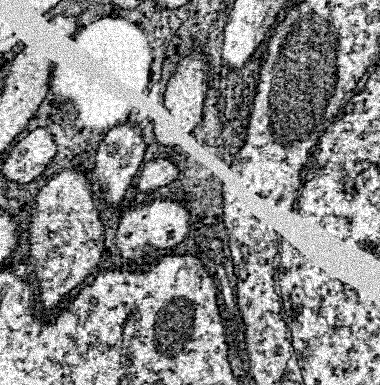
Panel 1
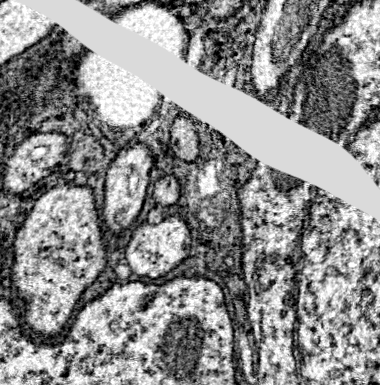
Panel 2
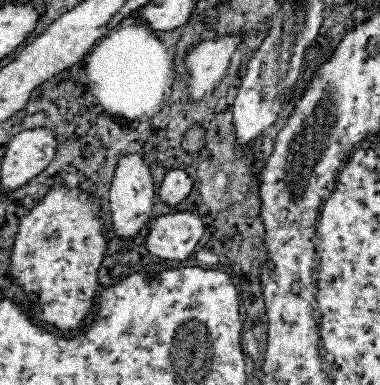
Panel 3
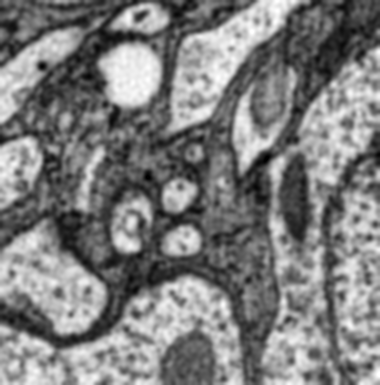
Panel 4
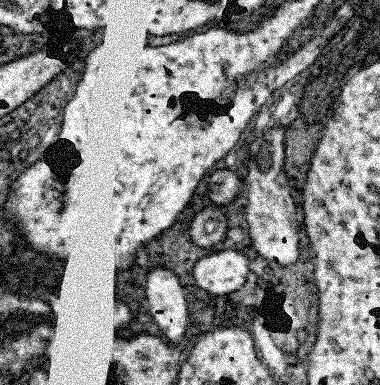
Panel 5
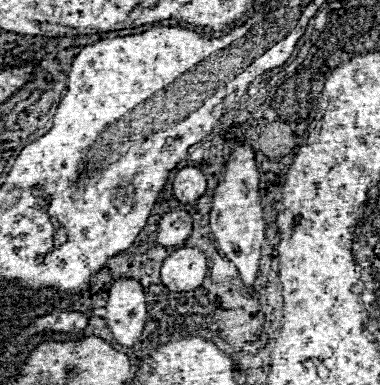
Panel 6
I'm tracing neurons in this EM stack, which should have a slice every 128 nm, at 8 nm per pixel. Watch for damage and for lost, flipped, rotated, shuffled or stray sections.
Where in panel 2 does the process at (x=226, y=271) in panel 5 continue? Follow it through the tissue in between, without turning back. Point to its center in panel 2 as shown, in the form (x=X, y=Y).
(x=154, y=251)

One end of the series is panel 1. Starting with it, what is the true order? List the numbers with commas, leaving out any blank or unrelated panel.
1, 2, 3, 4, 5, 6

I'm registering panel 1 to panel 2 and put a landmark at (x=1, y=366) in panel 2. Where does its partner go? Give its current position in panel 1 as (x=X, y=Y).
(x=0, y=363)

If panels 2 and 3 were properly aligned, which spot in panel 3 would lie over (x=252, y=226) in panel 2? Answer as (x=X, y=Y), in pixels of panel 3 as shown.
(x=264, y=210)

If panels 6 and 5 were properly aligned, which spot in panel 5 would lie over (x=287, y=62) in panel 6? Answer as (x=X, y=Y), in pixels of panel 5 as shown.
(x=317, y=70)

